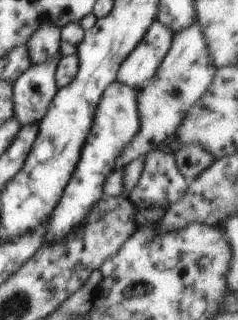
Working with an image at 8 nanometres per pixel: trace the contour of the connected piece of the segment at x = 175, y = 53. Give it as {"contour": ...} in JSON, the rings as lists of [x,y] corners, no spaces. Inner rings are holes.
{"contour":[[[198,22],[191,24],[173,35],[169,52],[165,54],[157,78],[145,88],[145,92],[139,92],[139,116],[141,116],[141,130],[135,136],[135,142],[129,142],[125,150],[121,150],[121,156],[117,158],[117,168],[129,164],[131,160],[139,158],[141,154],[147,154],[155,144],[161,144],[170,138],[179,128],[183,116],[189,112],[194,104],[203,98],[207,92],[207,86],[213,82],[218,68],[213,66],[207,39],[203,36],[203,27]]]}

